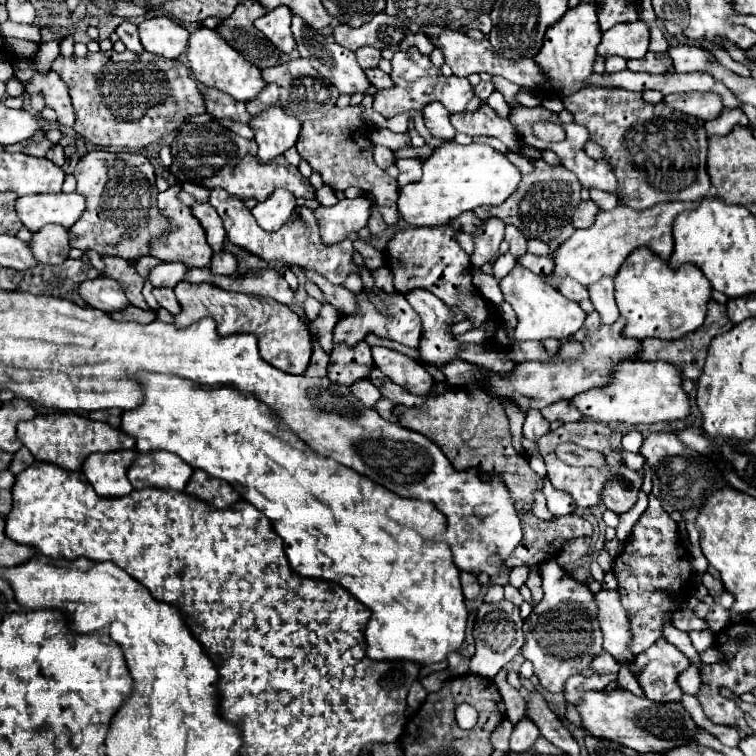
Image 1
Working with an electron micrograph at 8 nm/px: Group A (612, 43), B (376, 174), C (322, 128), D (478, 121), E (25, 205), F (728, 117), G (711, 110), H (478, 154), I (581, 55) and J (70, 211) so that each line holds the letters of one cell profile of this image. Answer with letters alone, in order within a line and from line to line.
A
B C
D
E J
F
G
H
I

